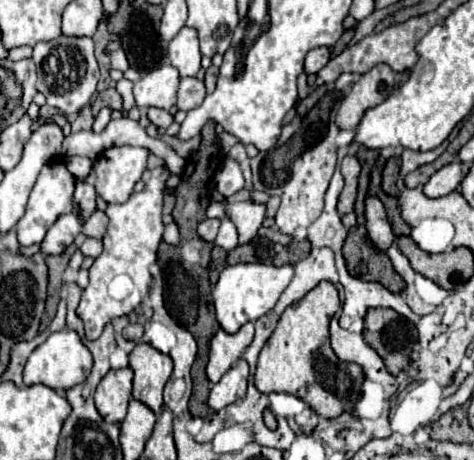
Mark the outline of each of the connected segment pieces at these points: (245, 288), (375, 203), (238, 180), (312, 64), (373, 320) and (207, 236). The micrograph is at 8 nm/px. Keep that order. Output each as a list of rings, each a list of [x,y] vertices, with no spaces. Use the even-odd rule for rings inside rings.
[[[266,262],[239,263],[225,266],[219,274],[219,280],[213,288],[213,304],[221,328],[229,334],[235,334],[245,322],[255,322],[267,314],[279,300],[281,292],[289,286],[293,278],[293,266],[274,266]]]
[[[367,196],[367,200],[365,200],[365,218],[367,218],[367,232],[369,232],[371,242],[381,252],[385,252],[387,246],[391,246],[391,242],[395,240],[395,234],[391,230],[391,224],[385,216],[385,208],[379,202],[379,198]]]
[[[225,160],[221,170],[215,174],[215,184],[217,184],[219,194],[223,194],[225,198],[239,192],[245,186],[245,178],[239,170],[239,164],[233,160]]]
[[[313,48],[305,58],[305,74],[317,74],[331,58],[329,48]]]
[[[371,308],[371,310],[367,310],[363,336],[365,336],[365,342],[383,358],[387,370],[393,376],[397,376],[401,370],[405,370],[409,366],[409,362],[411,362],[409,356],[411,356],[413,344],[417,342],[417,330],[415,330],[413,322],[409,322],[407,318],[403,318],[395,310],[391,310],[391,308]]]
[[[203,220],[197,228],[197,234],[201,240],[213,244],[215,236],[217,236],[217,228],[219,228],[219,220]]]

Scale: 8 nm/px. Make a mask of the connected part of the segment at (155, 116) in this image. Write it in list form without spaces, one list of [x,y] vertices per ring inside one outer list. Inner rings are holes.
[[[149,108],[147,114],[149,114],[149,120],[159,128],[169,128],[169,124],[173,122],[173,114],[161,108]]]

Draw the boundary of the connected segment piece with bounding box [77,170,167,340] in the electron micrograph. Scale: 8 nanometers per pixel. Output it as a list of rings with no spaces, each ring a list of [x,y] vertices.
[[[161,170],[147,172],[147,188],[143,192],[133,192],[125,204],[109,204],[105,210],[109,216],[109,228],[103,236],[103,252],[89,268],[89,286],[83,290],[77,308],[77,314],[85,324],[87,340],[99,338],[111,320],[131,314],[151,290],[153,278],[149,264],[157,262],[157,248],[163,236],[161,210],[165,178],[167,174]]]

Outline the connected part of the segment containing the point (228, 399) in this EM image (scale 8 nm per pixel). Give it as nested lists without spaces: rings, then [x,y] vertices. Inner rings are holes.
[[[239,358],[237,364],[211,388],[209,406],[213,410],[221,410],[243,398],[247,392],[247,376],[249,376],[249,366],[243,358]]]

